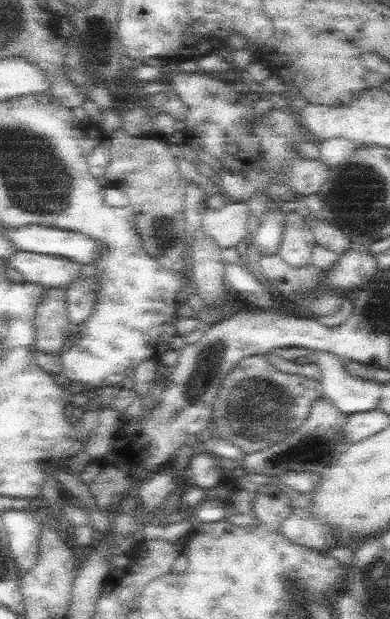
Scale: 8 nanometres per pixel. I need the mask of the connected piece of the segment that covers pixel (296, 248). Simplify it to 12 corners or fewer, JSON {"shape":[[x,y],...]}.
{"shape":[[298,212],[288,214],[277,252],[293,268],[309,266],[316,236]]}

